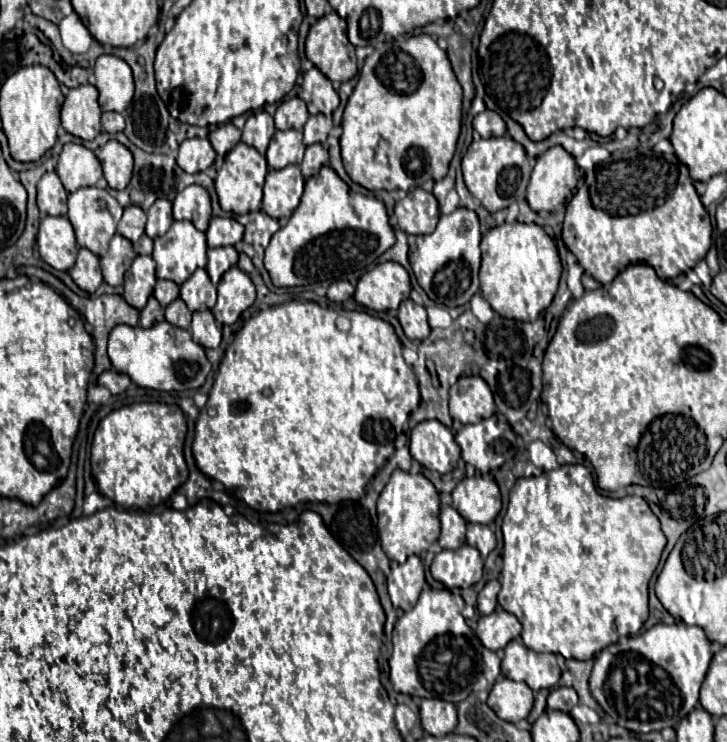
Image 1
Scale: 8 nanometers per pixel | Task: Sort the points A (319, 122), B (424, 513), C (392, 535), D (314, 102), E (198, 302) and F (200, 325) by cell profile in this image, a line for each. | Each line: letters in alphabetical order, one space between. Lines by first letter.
A
B C
D
E
F

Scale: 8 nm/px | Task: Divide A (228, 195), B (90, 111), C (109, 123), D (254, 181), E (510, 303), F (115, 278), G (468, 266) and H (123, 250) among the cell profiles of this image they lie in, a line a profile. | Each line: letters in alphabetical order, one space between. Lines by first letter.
A D
B
C
E
F H
G

